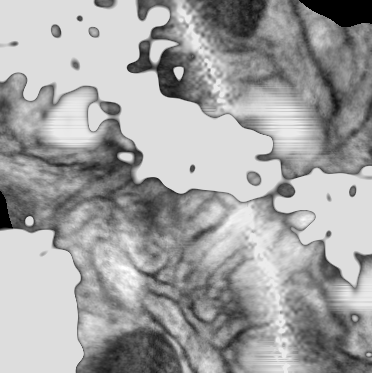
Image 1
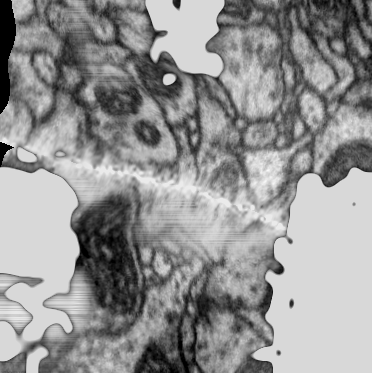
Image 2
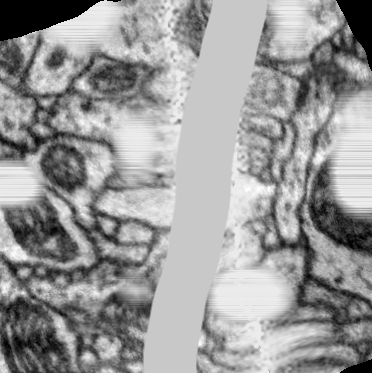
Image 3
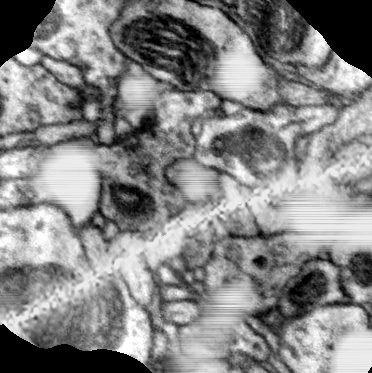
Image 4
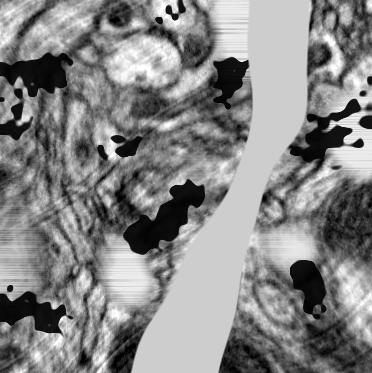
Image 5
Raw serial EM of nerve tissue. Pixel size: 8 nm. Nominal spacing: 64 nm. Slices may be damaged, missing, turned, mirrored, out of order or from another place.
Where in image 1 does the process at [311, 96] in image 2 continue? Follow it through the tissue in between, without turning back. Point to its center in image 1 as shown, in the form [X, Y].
[224, 335]

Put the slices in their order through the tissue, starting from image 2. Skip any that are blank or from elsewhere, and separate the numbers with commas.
2, 4, 3, 1, 5

